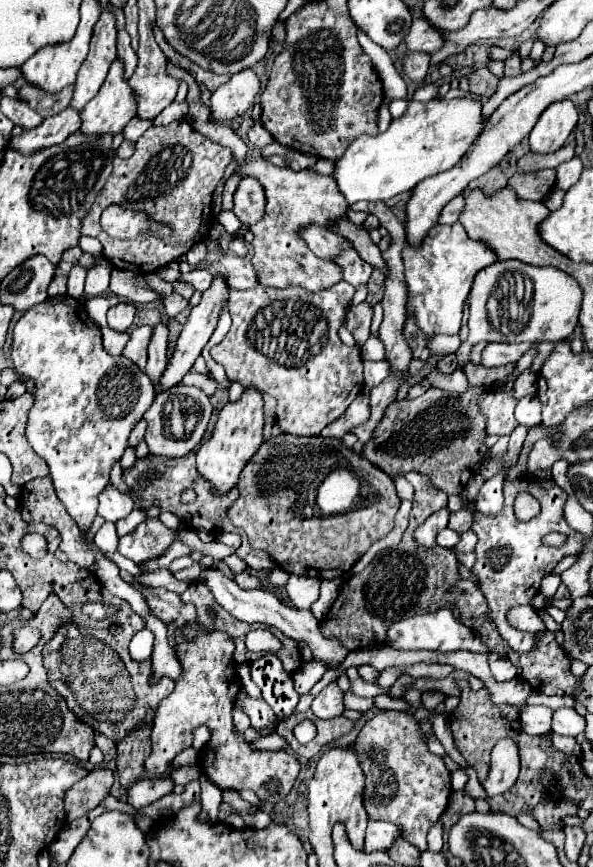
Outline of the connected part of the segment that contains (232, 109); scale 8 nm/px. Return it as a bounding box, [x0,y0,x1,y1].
[211,70,259,122]

